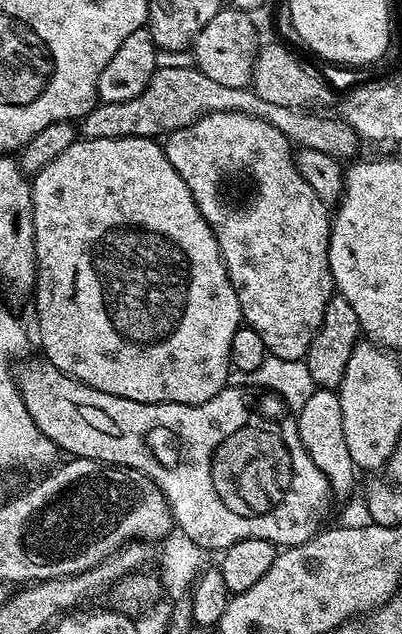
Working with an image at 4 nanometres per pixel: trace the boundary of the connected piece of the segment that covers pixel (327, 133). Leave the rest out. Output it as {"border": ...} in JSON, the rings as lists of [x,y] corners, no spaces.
{"border":[[[189,64],[160,65],[150,78],[150,84],[145,91],[131,100],[96,105],[86,117],[80,119],[79,132],[82,137],[89,139],[152,138],[189,126],[205,114],[223,111],[237,111],[261,119],[281,131],[288,141],[295,143],[300,149],[313,148],[314,151],[325,152],[326,155],[333,155],[340,160],[351,160],[358,155],[355,153],[359,150],[361,138],[344,120],[313,116],[309,114],[310,111],[301,108],[272,104],[257,96],[254,89],[228,88]]]}

